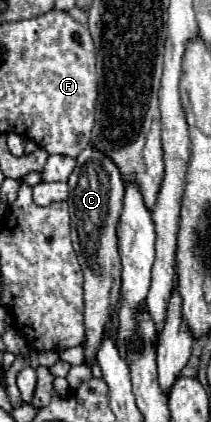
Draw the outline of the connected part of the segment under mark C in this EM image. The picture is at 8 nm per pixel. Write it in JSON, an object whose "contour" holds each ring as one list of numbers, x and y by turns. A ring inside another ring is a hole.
{"contour":[[86,147,78,159,76,167,68,179,70,185,70,217,72,225,78,233,76,255,82,265,84,273,84,365,92,367,96,361,96,351,100,349,104,331,108,329,112,315,118,303,120,291,120,255,118,255,118,237,116,227,122,213,122,197,124,197,124,183,122,175,118,175,118,167,106,159,106,155,98,153,94,147]]}

